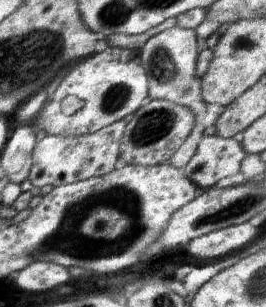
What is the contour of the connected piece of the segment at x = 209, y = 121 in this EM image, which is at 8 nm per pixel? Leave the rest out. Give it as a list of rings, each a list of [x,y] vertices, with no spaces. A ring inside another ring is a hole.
[[[174,26],[168,30],[151,36],[141,52],[144,52],[144,64],[148,64],[148,72],[152,72],[152,96],[148,100],[166,99],[185,106],[193,112],[195,123],[184,139],[184,142],[174,151],[168,164],[176,169],[184,168],[185,164],[196,152],[198,143],[209,126],[214,126],[217,118],[225,107],[210,106],[201,95],[201,80],[197,75],[198,46],[196,45],[195,29],[183,29]]]

